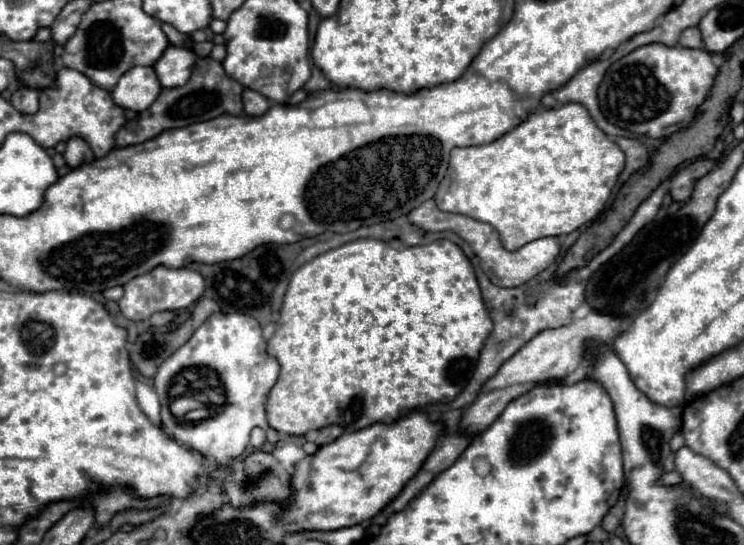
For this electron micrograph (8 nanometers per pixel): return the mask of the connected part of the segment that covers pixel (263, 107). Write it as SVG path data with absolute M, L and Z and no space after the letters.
M245 89L243 91L243 107L245 107L247 115L261 115L269 109L269 101L261 93L257 93L253 89Z

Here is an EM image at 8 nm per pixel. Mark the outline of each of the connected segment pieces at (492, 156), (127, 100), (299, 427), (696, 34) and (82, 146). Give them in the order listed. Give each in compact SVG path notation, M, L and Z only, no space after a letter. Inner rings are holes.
M565 103L557 109L537 109L521 125L493 143L453 149L449 169L433 199L441 211L461 213L493 225L501 235L503 247L515 251L541 237L573 233L587 221L595 219L603 211L623 167L625 153L621 153L621 149L597 129L595 121L585 113L585 107Z
M133 67L113 89L113 101L123 109L147 109L159 95L161 83L153 67Z
M357 239L337 249L325 251L313 257L311 261L307 261L305 265L301 265L293 273L283 299L277 331L269 339L267 353L279 361L281 371L267 399L267 421L273 429L285 435L305 435L311 429L321 429L327 425L341 425L345 431L357 431L379 421L393 423L405 411L415 411L429 403L449 403L461 393L463 389L461 385L467 385L467 381L471 379L477 367L483 341L489 337L491 331L493 331L493 321L489 321L489 313L483 305L481 293L477 293L477 279L475 279L473 267L465 257L465 253L449 239L439 239L429 245L417 245L417 247L405 247L405 249L393 249L385 241L377 241L377 239Z
M689 27L681 33L681 39L679 39L679 45L681 47L691 47L691 49L699 49L703 43L701 43L701 31L699 27Z
M73 137L73 139L67 141L67 151L65 151L63 157L65 157L65 161L71 169L75 169L79 165L85 165L85 163L91 163L95 159L89 145L79 137Z

